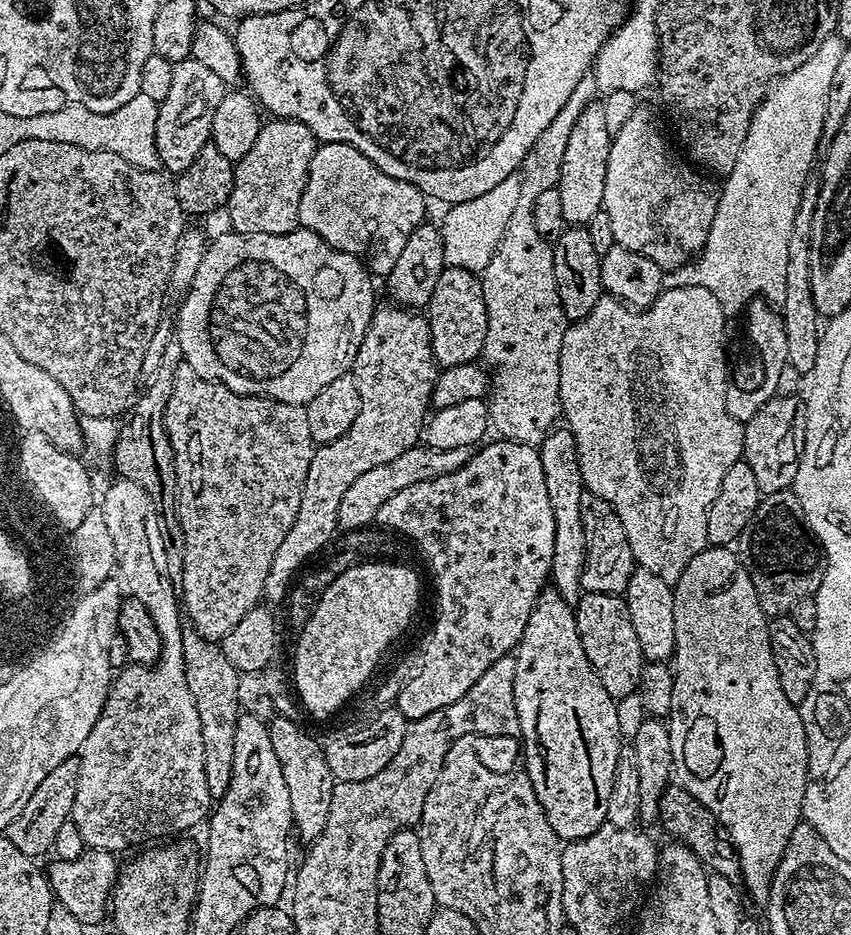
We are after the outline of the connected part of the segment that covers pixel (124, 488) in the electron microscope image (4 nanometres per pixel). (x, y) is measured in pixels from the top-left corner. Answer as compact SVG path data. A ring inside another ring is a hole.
M121 479L115 483L105 490L102 497L106 527L114 542L115 567L126 588L128 583L132 591L129 592L131 599L142 602L142 606L150 610L150 618L154 618L154 626L160 635L160 656L155 663L132 662L115 673L98 722L94 722L78 753L78 790L74 794L70 818L78 826L78 834L82 834L88 848L121 854L135 844L144 844L159 836L172 836L175 832L194 827L200 819L203 821L209 815L214 801L206 786L202 722L198 722L194 694L190 694L190 686L186 686L182 654L182 634L185 629L182 625L182 600L178 595L177 581L172 580L170 570L166 570L166 550L162 547L162 530L158 530L158 514L142 486Z

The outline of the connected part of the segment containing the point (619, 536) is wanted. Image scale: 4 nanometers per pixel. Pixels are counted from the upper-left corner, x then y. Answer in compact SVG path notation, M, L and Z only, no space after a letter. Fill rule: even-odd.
M589 495L582 506L582 526L586 530L586 558L580 579L581 589L611 596L627 593L628 583L638 565L616 511L602 498Z

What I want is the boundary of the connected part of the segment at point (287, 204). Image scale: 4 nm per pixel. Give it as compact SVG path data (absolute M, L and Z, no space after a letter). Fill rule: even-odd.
M272 118L261 123L258 138L254 138L254 146L241 158L235 161L236 185L228 199L230 222L232 231L239 232L242 236L254 234L286 234L292 232L300 223L300 207L302 194L306 190L310 162L314 158L318 147L316 135L302 122Z

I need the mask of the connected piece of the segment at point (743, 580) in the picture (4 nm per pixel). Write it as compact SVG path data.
M709 546L703 548L682 570L680 579L675 581L676 594L676 659L674 662L674 690L672 691L672 710L667 717L668 733L670 734L670 746L676 749L676 758L679 767L684 767L684 772L689 776L686 791L693 795L713 813L717 821L722 825L723 831L728 831L732 839L735 855L740 861L740 872L743 881L747 882L751 894L762 902L769 899L769 888L772 878L780 861L780 855L786 850L786 842L794 830L794 826L801 823L802 809L804 807L804 791L810 783L808 779L808 735L804 729L804 723L800 717L800 709L786 698L782 690L782 682L778 682L778 666L774 666L774 654L768 626L769 617L764 615L762 606L758 602L758 594L754 590L751 571L732 553L728 546Z

